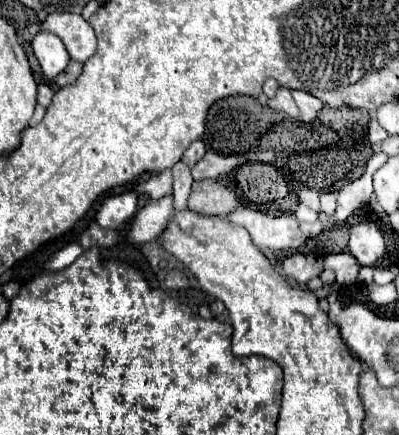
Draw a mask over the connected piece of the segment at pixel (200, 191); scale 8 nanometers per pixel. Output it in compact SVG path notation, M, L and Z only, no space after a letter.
M199 180L193 182L189 208L205 216L225 216L239 208L237 196L219 180Z

